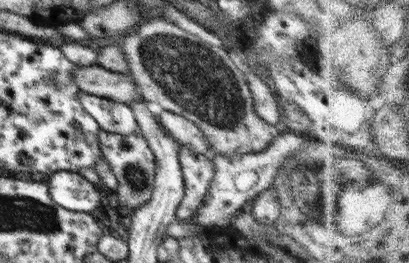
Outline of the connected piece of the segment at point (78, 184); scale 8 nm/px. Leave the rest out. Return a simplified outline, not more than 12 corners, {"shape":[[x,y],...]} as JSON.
{"shape":[[79,172],[49,175],[49,193],[66,210],[90,213],[105,195]]}

